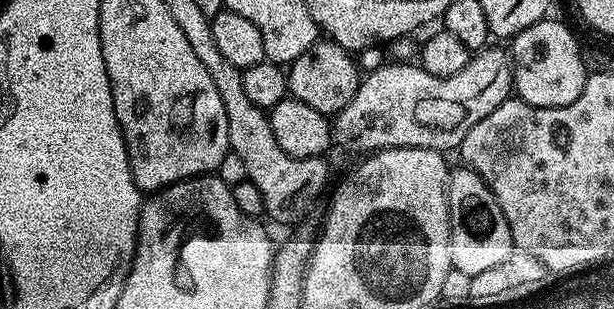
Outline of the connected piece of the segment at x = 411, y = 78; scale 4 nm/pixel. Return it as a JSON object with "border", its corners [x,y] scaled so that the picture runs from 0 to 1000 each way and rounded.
{"border":[[[803,146],[793,149],[790,159],[777,168],[767,188],[762,210],[756,210],[756,223],[749,223],[749,236],[736,236],[736,249],[710,249],[704,236],[697,236],[686,210],[676,210],[664,197],[629,197],[621,217],[611,230],[598,230],[588,246],[580,301],[573,314],[573,327],[567,327],[567,340],[560,340],[560,353],[550,362],[541,398],[541,450],[546,466],[550,463],[564,489],[590,489],[588,495],[607,495],[611,489],[627,489],[632,476],[682,476],[684,482],[704,482],[721,495],[733,495],[733,485],[751,479],[756,443],[762,443],[762,417],[769,417],[769,405],[775,405],[775,392],[788,392],[788,379],[795,379],[795,366],[801,366],[801,353],[808,353],[808,340],[814,340],[834,307],[834,207],[831,181],[822,162],[809,165]]]}

